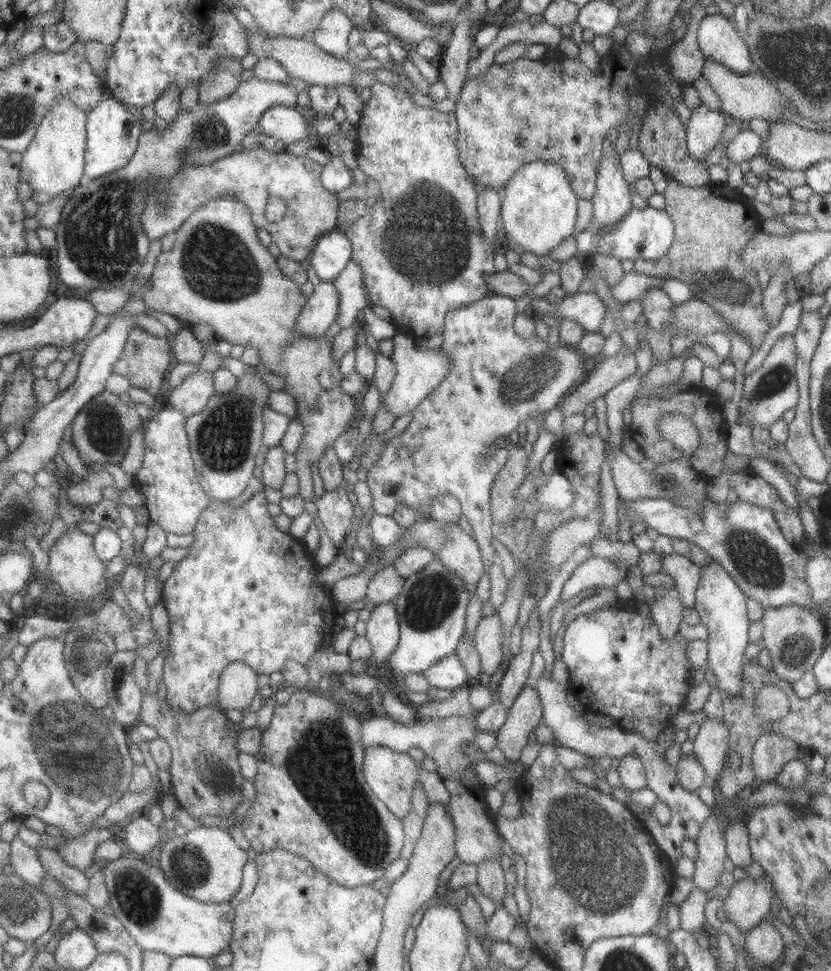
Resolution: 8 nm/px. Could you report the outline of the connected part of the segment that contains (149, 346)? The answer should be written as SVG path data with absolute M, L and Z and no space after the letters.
M136 327L128 339L122 358L115 364L115 373L126 376L136 388L144 388L160 397L166 374L174 360L173 338L160 338Z

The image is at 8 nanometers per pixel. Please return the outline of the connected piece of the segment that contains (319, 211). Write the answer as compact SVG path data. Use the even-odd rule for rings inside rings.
M257 146L238 150L227 156L226 159L220 159L218 163L188 167L186 171L182 171L169 182L160 182L158 187L152 190L151 196L153 197L147 200L146 212L143 214L144 230L152 240L160 240L162 236L166 236L170 232L179 231L192 215L196 214L200 208L206 207L208 203L227 198L228 195L236 195L252 209L253 219L259 228L269 230L272 233L281 254L301 263L310 254L313 254L319 240L323 238L324 232L330 232L339 226L338 212L341 200L332 191L332 188L328 188L323 182L324 169L325 166L312 160L312 156L295 156L286 150L268 151ZM276 197L280 197L288 203L288 212L281 221L270 222L266 218L266 210L268 210L270 201Z

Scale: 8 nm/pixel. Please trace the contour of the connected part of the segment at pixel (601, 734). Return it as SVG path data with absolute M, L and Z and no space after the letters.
M544 670L541 677L534 684L543 708L542 722L548 726L557 740L558 746L570 748L576 752L591 758L622 759L626 756L634 756L642 761L645 770L646 787L654 791L658 801L665 802L671 810L670 822L664 826L666 840L656 840L661 851L668 860L674 864L681 856L681 842L686 839L695 840L702 824L707 821L712 808L707 806L698 797L698 792L686 790L680 783L675 766L666 763L665 752L656 746L656 740L648 740L639 732L622 729L620 726L600 727L596 723L588 722L574 707L568 703L564 687L554 683L552 673Z

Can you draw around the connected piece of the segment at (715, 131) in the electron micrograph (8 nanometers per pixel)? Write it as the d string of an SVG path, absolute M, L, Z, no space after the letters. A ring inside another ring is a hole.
M704 103L694 108L686 125L685 140L689 155L706 165L710 151L722 141L725 127L722 112L713 111Z

